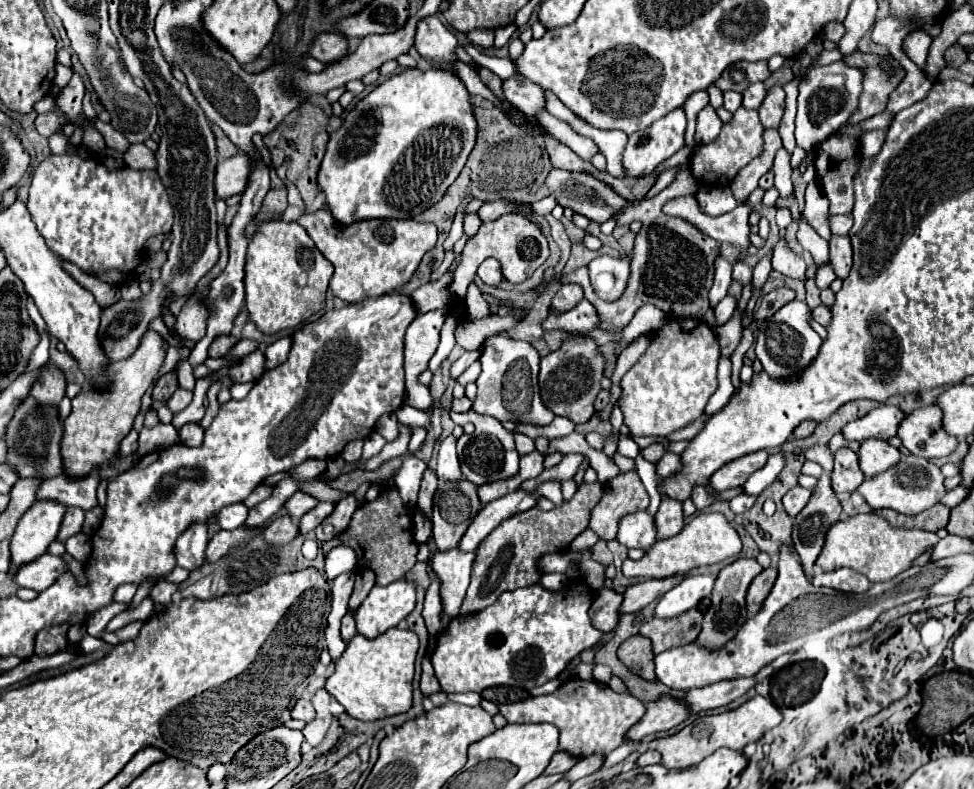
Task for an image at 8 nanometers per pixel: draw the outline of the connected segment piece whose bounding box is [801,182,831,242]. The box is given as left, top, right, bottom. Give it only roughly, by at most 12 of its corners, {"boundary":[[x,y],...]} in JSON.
{"boundary":[[817,182],[807,184],[801,220],[823,240],[831,240],[827,200]]}

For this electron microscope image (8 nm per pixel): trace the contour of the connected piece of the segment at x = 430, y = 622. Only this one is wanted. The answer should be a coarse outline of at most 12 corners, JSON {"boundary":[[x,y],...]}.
{"boundary":[[429,566],[431,586],[425,594],[423,620],[429,636],[443,630],[439,580]]}

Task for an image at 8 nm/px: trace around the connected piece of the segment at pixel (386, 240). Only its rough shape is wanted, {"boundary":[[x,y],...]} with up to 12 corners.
{"boundary":[[303,214],[347,304],[405,286],[435,224]]}

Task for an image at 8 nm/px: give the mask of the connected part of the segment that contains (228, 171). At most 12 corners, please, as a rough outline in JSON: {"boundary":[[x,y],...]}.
{"boundary":[[237,154],[215,168],[215,198],[243,192],[247,158]]}

